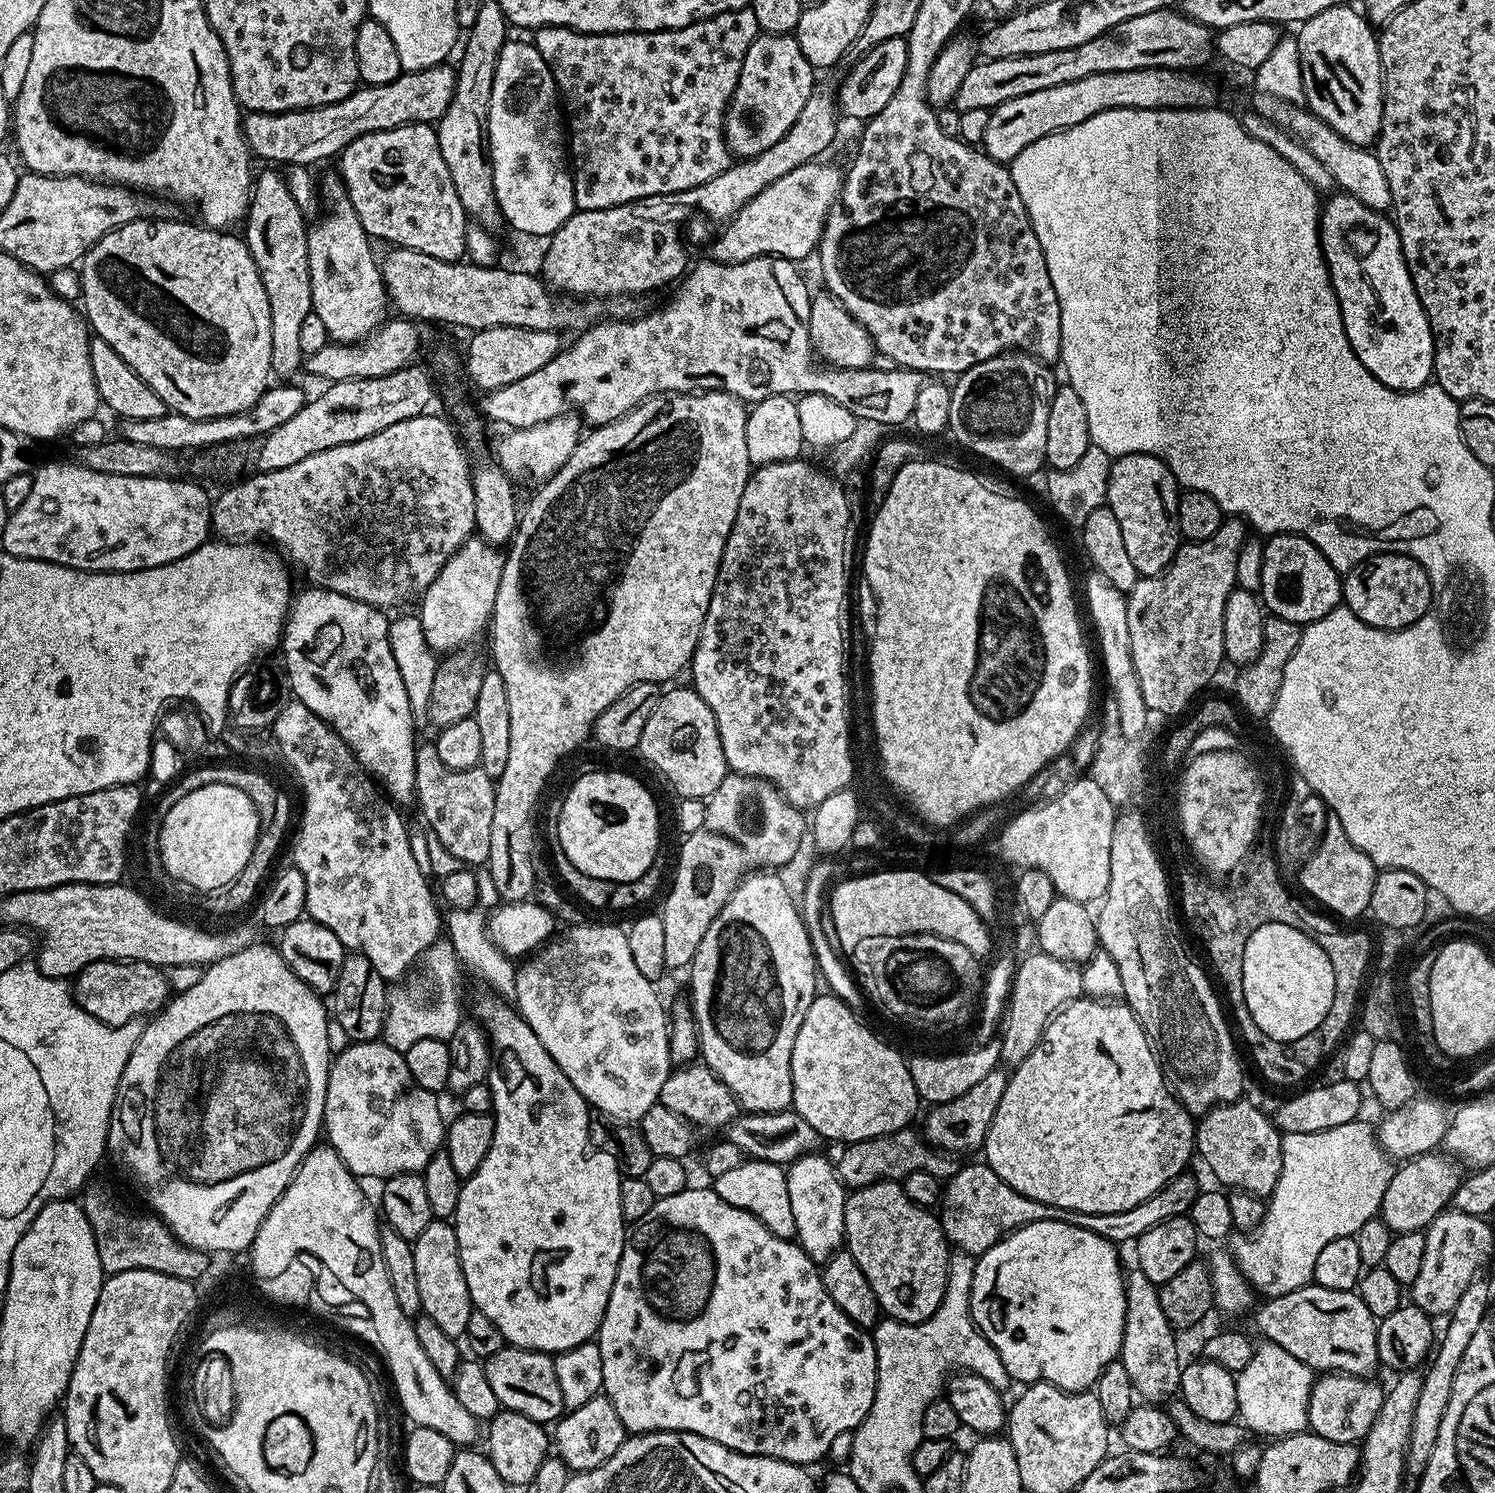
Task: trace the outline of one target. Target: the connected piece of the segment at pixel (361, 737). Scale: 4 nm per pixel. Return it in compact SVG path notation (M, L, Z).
M308 586L304 593L293 599L284 622L282 663L288 677L291 695L310 706L318 718L322 718L346 742L346 746L356 755L369 776L377 781L389 800L397 806L411 805L416 798L414 782L414 758L416 757L416 728L418 722L410 710L410 697L398 674L398 662L394 662L394 650L390 650L388 637L389 617L381 609L346 598L327 588Z

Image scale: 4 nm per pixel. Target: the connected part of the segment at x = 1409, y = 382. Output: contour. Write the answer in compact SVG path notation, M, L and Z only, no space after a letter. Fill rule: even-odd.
M1339 194L1328 205L1323 205L1318 236L1322 241L1324 259L1327 261L1332 288L1336 291L1341 320L1344 323L1346 338L1360 362L1382 385L1397 392L1415 393L1434 374L1432 328L1424 313L1422 302L1414 290L1412 276L1402 254L1400 236L1396 225L1388 220L1383 211L1366 206L1361 200L1347 194Z

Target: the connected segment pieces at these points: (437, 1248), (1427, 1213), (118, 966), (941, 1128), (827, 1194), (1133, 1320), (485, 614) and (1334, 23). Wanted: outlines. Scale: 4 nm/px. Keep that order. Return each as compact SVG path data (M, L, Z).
M433 1218L430 1226L426 1226L426 1230L422 1230L422 1234L418 1234L418 1238L412 1241L412 1249L414 1271L418 1277L418 1294L422 1297L421 1313L434 1318L434 1323L445 1334L463 1337L466 1322L470 1322L470 1314L474 1309L470 1286L466 1286L466 1274L462 1274L455 1223Z
M1425 1154L1403 1161L1393 1171L1390 1186L1386 1186L1386 1194L1380 1203L1379 1219L1383 1220L1393 1234L1427 1229L1449 1207L1451 1198L1462 1181L1462 1172L1460 1174L1459 1171L1461 1169L1444 1154Z
M99 960L90 962L74 977L76 1004L86 1014L111 1028L131 1020L151 1017L170 999L170 976L163 967L137 960Z
M998 1066L986 1074L966 1094L958 1094L958 1098L950 1098L950 1102L929 1107L928 1117L924 1120L922 1135L933 1148L940 1149L945 1154L956 1152L976 1152L983 1149L986 1134L990 1130L990 1122L994 1122L994 1114L998 1110L998 1102L1002 1102L1002 1094L1006 1094L1009 1073Z
M813 1154L798 1158L794 1163L787 1165L786 1175L788 1178L788 1189L790 1190L790 1210L794 1210L794 1226L796 1227L795 1241L800 1245L800 1248L809 1256L811 1260L818 1266L823 1266L831 1256L842 1248L845 1243L844 1238L844 1202L846 1199L846 1189L844 1183L836 1176L836 1169L831 1159L827 1160L824 1154Z
M1132 1270L1125 1275L1126 1322L1120 1347L1119 1362L1126 1368L1135 1395L1144 1402L1168 1402L1177 1395L1180 1386L1182 1359L1176 1349L1177 1333L1162 1314L1160 1290L1146 1274Z
M470 538L442 566L438 578L423 592L418 609L424 637L433 652L447 654L463 649L467 645L464 643L491 621L498 582L502 582L504 558L505 553L497 545Z
M1342 2L1330 10L1322 10L1322 14L1314 14L1314 18L1303 21L1303 23L1299 25L1299 28L1300 33L1295 33L1294 39L1298 46L1300 65L1302 66L1302 86L1304 87L1304 104L1306 108L1318 118L1325 120L1335 132L1342 134L1342 138L1346 138L1353 146L1371 145L1376 137L1379 136L1380 127L1382 126L1382 110L1384 109L1384 71L1382 70L1382 62L1380 61L1380 41L1367 15L1360 13L1359 16L1354 9L1347 8L1347 3Z

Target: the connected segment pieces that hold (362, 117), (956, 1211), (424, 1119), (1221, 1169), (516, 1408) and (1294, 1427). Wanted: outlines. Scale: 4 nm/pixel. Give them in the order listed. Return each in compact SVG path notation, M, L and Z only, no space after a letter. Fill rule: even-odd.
M445 62L438 66L430 66L426 70L417 72L401 72L394 82L386 82L382 86L360 86L351 92L345 100L333 104L323 104L321 107L296 109L286 112L251 112L242 120L244 136L247 139L249 151L268 160L266 162L286 162L293 166L314 166L314 163L328 160L344 151L344 147L359 136L368 132L381 132L397 128L403 124L431 124L435 125L446 114L454 98L456 90L456 68Z
M986 1162L980 1164L961 1165L955 1175L943 1187L938 1219L944 1236L949 1243L959 1251L970 1253L978 1258L994 1245L1001 1237L1023 1224L1032 1221L1062 1221L1070 1226L1082 1226L1082 1230L1090 1230L1090 1234L1098 1234L1098 1238L1106 1238L1111 1244L1123 1246L1124 1243L1134 1242L1147 1228L1152 1228L1158 1222L1172 1217L1187 1215L1193 1206L1194 1198L1200 1191L1201 1185L1196 1185L1195 1178L1190 1172L1180 1173L1170 1183L1156 1192L1145 1202L1130 1210L1118 1211L1114 1214L1090 1215L1078 1210L1067 1210L1038 1202L1018 1194Z
M383 1039L361 1044L352 1042L348 1048L334 1056L329 1067L322 1128L326 1136L328 1132L327 1143L357 1178L387 1178L407 1172L423 1173L426 1162L430 1162L430 1158L441 1151L446 1140L446 1116L444 1120L436 1100L439 1100L437 1093L422 1090L422 1086L410 1078L410 1066L406 1066L403 1052L394 1050Z
M1248 1098L1232 1104L1220 1104L1199 1117L1196 1124L1195 1151L1220 1185L1228 1190L1249 1192L1255 1196L1271 1197L1282 1174L1282 1133L1273 1117L1268 1116Z
M505 1346L498 1350L498 1354L487 1357L483 1366L501 1409L526 1414L526 1418L545 1426L551 1425L564 1415L566 1409L562 1402L562 1390L558 1387L558 1378L554 1374L554 1359L549 1353Z
M1264 1342L1253 1351L1250 1362L1236 1376L1236 1389L1238 1390L1238 1416L1249 1433L1257 1432L1267 1438L1293 1436L1295 1432L1303 1432L1308 1428L1308 1403L1314 1383L1313 1369L1307 1364L1298 1362L1294 1354L1286 1354L1282 1346L1271 1342Z

